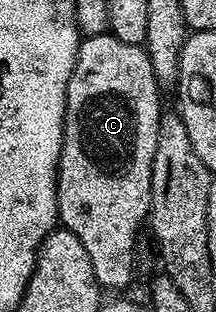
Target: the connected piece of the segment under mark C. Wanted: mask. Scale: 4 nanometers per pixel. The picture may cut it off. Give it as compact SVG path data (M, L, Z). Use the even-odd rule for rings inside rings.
M111 32L96 37L83 37L79 42L79 54L67 84L67 102L63 116L63 146L59 156L59 174L57 175L57 207L62 228L73 231L81 243L85 243L85 251L89 251L89 263L93 263L93 275L97 275L100 286L107 289L123 289L135 277L135 240L139 237L139 228L144 228L151 212L151 180L153 179L153 155L157 155L157 127L159 126L159 80L153 75L153 63L149 63L149 55L142 45L121 43Z

